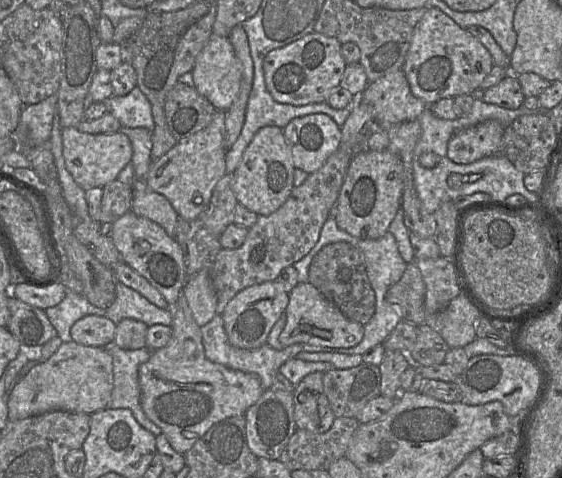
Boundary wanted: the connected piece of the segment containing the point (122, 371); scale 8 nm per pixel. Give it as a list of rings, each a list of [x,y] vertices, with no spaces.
[[[115,344],[104,348],[112,357],[113,368],[113,389],[107,408],[129,409],[144,429],[154,436],[161,434],[162,430],[147,418],[141,407],[138,371],[149,360],[151,352],[147,348],[123,350]]]

